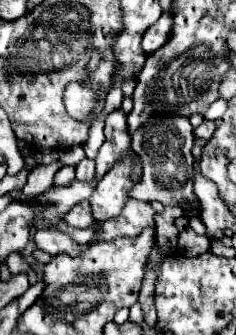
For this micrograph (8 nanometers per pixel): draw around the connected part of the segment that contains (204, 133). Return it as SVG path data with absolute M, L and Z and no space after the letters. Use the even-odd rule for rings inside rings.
M204 121L200 127L194 129L194 135L198 139L210 139L214 131L216 131L216 121Z

